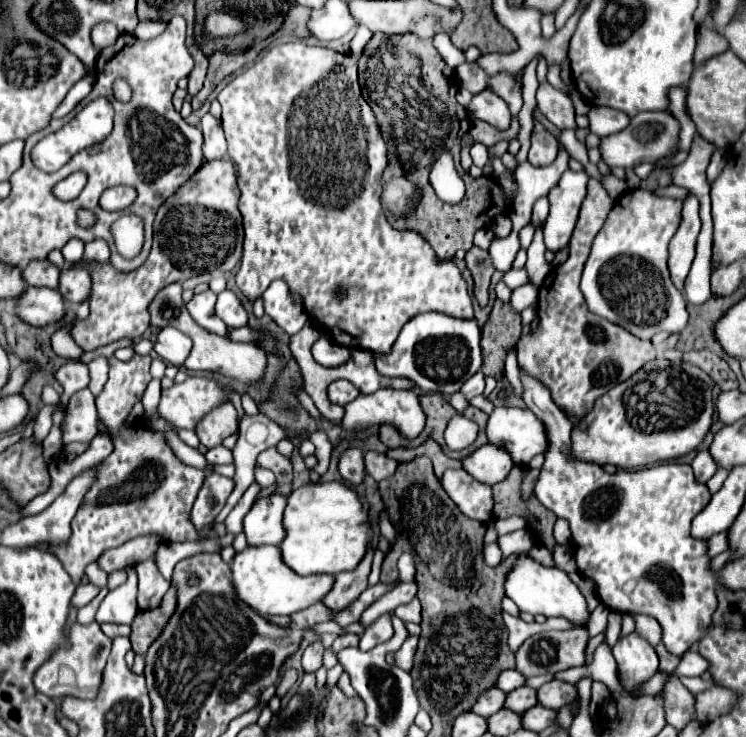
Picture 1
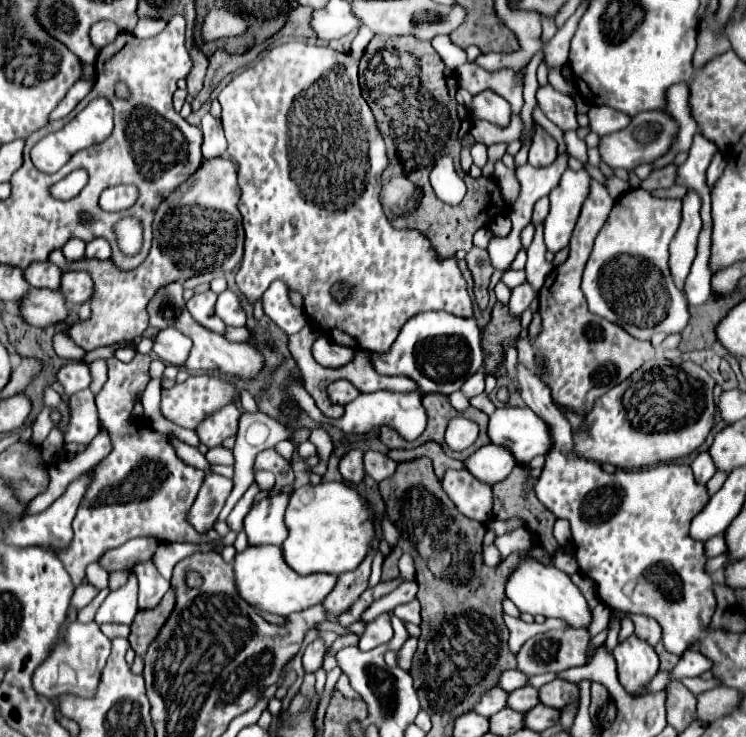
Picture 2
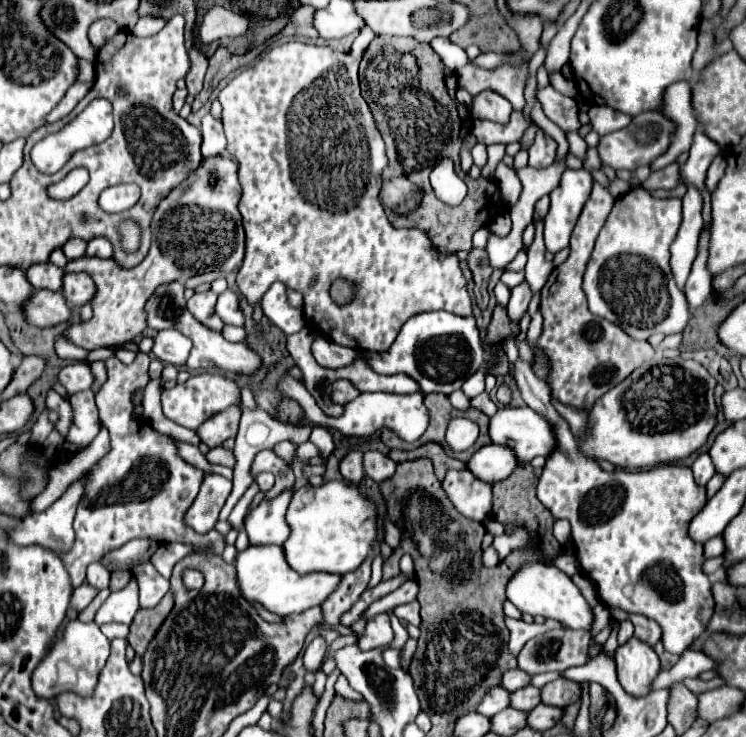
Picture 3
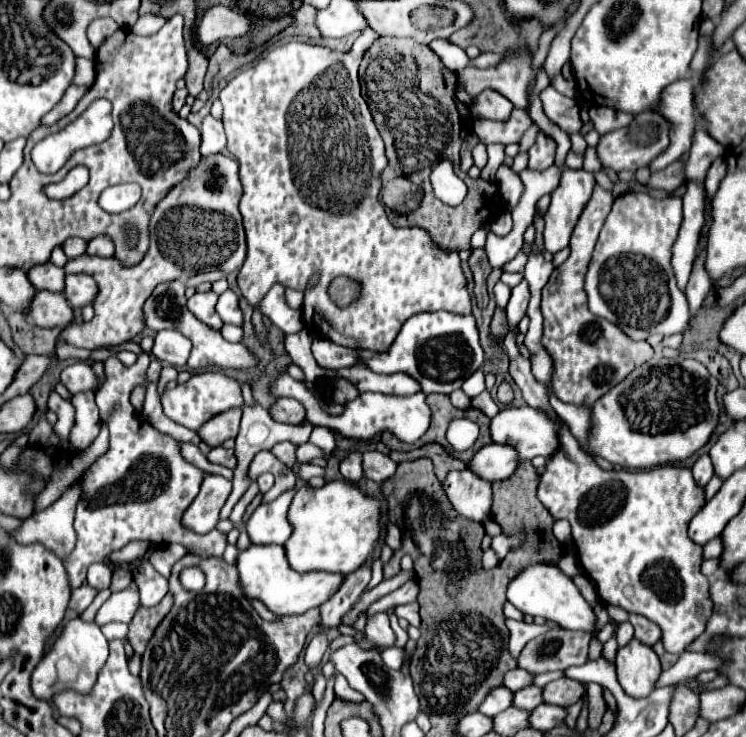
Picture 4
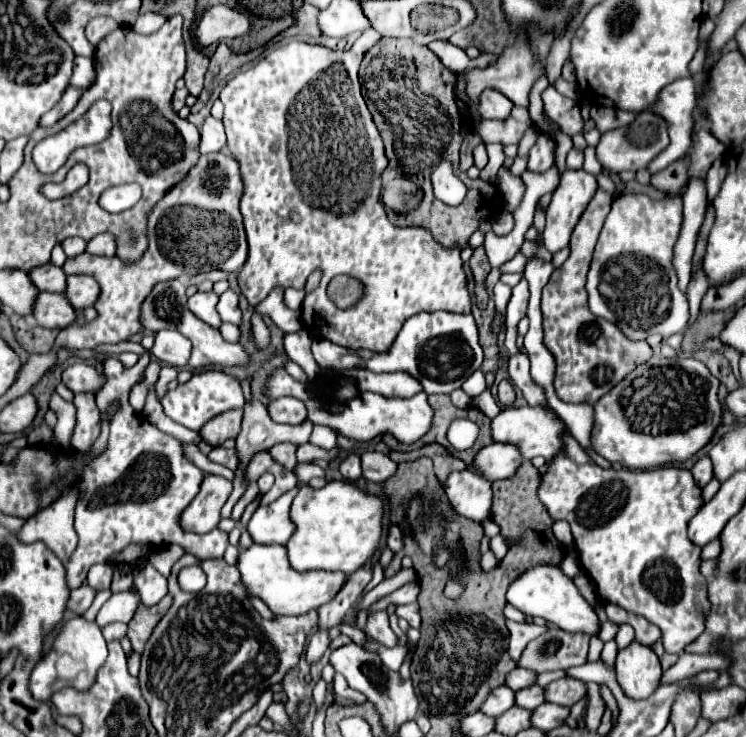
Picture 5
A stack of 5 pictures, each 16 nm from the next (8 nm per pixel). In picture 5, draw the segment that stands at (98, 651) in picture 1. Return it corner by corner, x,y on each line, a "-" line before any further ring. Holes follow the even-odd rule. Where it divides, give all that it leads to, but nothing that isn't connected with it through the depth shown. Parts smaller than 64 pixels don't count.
80,616
68,620
62,626
62,632
56,636
52,650
32,670
32,676
30,676
32,696
36,700
48,702
50,696
54,692
60,692
62,688
76,688
78,692
88,690
94,684
96,672
104,664
106,656
108,656
108,644
96,622
86,622

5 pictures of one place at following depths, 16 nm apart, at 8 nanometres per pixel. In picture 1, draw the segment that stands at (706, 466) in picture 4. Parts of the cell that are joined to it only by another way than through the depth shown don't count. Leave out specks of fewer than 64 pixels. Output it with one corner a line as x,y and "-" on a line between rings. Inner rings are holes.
698,450
696,458
692,460
692,470
694,470
694,476
696,480
700,482
706,482
708,478
712,478
716,474
716,462
712,460
712,454
708,450

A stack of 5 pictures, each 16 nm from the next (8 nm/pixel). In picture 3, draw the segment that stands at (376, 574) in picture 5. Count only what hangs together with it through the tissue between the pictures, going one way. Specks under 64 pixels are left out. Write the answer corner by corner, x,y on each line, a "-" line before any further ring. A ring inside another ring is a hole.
378,555
371,565
371,578
368,583
368,588
373,588
382,581
383,560
381,555

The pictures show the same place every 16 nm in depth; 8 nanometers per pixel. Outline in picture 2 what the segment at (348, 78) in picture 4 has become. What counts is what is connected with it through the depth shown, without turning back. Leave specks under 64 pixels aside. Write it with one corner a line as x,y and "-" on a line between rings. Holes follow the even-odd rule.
368,32
356,34
348,54
302,42
280,44
238,74
217,100
222,104
228,154
238,166
242,190
238,208
244,216
246,240
244,258
236,274
240,292
254,304
270,282
282,280
292,292
302,294
304,312
312,326
336,344
354,350
388,352
400,328
412,316
442,310
470,318
472,300
456,260
440,260
422,234
392,228
382,210
380,176
386,168
386,146
358,84
358,62
368,42
-
336,282
346,284
350,290
342,302
332,296

